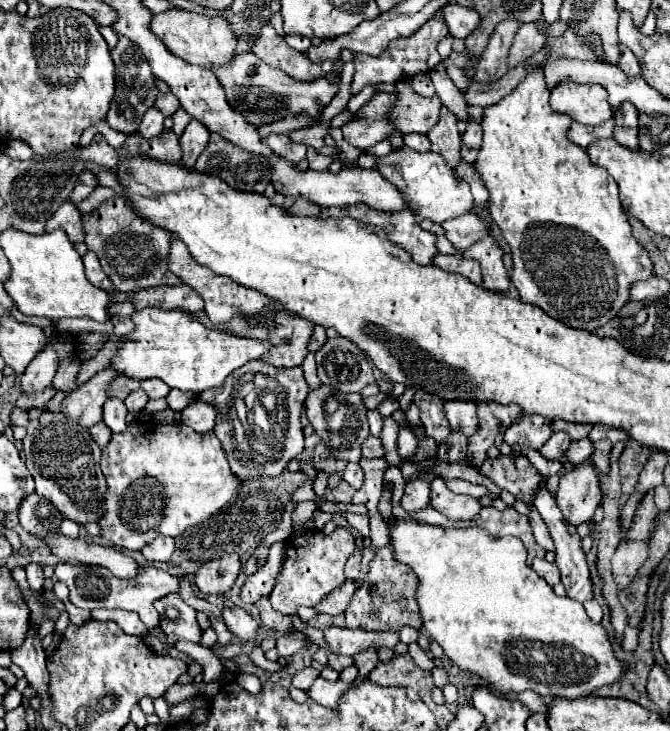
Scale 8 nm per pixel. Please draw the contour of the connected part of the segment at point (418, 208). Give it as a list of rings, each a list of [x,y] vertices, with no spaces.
[[[410,147],[396,149],[384,157],[376,159],[376,169],[380,175],[390,181],[400,195],[404,197],[404,205],[416,215],[416,219],[428,219],[432,223],[444,223],[452,217],[460,217],[474,207],[472,193],[468,185],[456,183],[452,169],[444,163],[438,153],[418,153]]]

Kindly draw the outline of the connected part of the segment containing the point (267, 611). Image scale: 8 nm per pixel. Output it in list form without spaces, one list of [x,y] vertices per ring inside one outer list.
[[[268,597],[260,599],[256,603],[258,611],[260,611],[260,621],[270,627],[270,629],[276,629],[276,631],[282,631],[282,633],[292,633],[292,619],[288,615],[282,615],[282,613],[276,613],[276,609],[272,609],[272,603],[268,601]]]

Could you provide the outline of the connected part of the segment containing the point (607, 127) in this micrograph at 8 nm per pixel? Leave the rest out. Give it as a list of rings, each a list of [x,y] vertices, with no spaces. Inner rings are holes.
[[[572,121],[570,129],[568,129],[568,139],[574,141],[576,145],[580,145],[582,149],[586,149],[592,141],[596,139],[602,139],[602,137],[612,137],[612,131],[614,131],[614,121],[606,121],[606,123],[600,123],[600,125],[582,125],[582,123],[576,123]]]

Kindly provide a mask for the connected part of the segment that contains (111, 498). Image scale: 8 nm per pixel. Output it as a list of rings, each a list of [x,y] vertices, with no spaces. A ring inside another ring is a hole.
[[[130,423],[124,433],[114,433],[102,449],[100,469],[108,487],[104,517],[98,521],[100,535],[124,549],[126,517],[132,551],[142,549],[156,535],[172,535],[176,541],[186,529],[220,511],[222,505],[216,503],[222,503],[222,497],[228,501],[242,483],[232,475],[216,435],[212,431],[196,433],[184,423]]]

